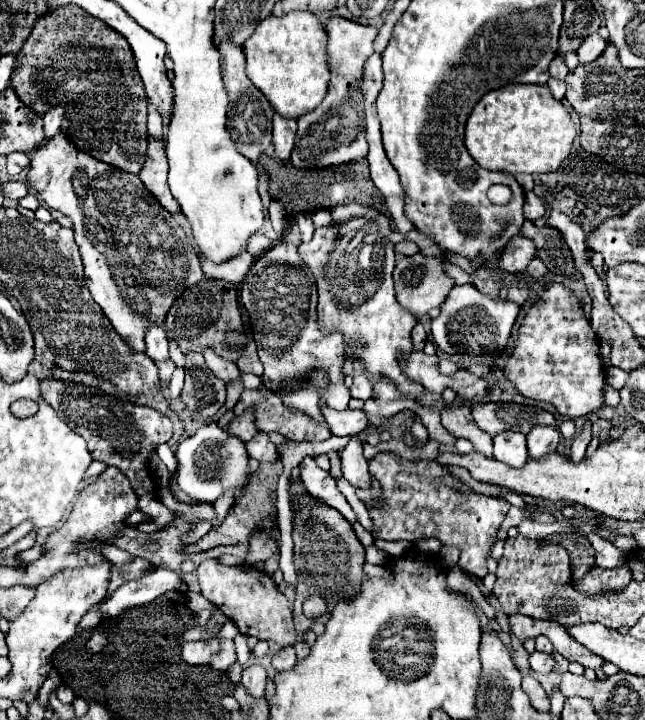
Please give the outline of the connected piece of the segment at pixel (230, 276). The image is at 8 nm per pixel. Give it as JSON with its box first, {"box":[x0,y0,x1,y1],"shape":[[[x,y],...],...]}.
{"box":[202,253,252,285],"shape":[[[242,253],[236,255],[230,261],[224,261],[222,265],[216,265],[208,259],[202,259],[202,271],[206,277],[214,277],[214,279],[224,279],[230,281],[234,285],[238,285],[244,279],[244,273],[248,273],[248,267],[252,267],[252,255],[250,253]]]}

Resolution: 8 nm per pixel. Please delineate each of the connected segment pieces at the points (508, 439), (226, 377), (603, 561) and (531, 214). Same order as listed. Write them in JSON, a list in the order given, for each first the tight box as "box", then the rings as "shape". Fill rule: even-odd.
[{"box":[492,431,528,467],"shape":[[[514,431],[496,433],[492,437],[494,457],[512,467],[522,467],[528,459],[528,449],[526,449],[524,439],[526,439],[524,433],[514,433]]]},{"box":[202,349,240,381],"shape":[[[204,349],[202,351],[204,359],[206,359],[206,365],[210,367],[210,371],[222,379],[222,381],[240,381],[240,371],[236,367],[236,363],[220,357],[218,353],[214,353],[212,349]]]},{"box":[586,533,626,567],"shape":[[[588,533],[586,539],[590,541],[592,549],[596,551],[596,565],[598,567],[618,567],[618,565],[626,563],[626,555],[620,549],[616,549],[612,543],[608,543],[606,539],[602,539],[594,533]]]},{"box":[524,191,542,221],"shape":[[[524,191],[524,217],[536,221],[542,215],[542,199],[534,191]]]}]

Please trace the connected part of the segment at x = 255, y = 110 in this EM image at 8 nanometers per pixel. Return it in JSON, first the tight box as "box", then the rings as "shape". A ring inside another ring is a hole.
{"box":[218,39,272,161],"shape":[[[224,39],[218,45],[220,59],[222,59],[222,75],[224,75],[224,85],[230,97],[230,107],[228,107],[228,131],[234,135],[236,149],[250,161],[258,161],[260,155],[266,151],[266,147],[272,143],[272,105],[264,97],[260,89],[250,83],[246,71],[244,71],[244,53],[242,45],[234,43],[230,39]]]}

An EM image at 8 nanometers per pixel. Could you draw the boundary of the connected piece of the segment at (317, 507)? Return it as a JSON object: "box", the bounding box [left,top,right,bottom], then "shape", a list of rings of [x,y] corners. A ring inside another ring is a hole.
{"box":[290,481,364,635],"shape":[[[290,481],[290,499],[294,509],[294,565],[298,573],[298,589],[294,601],[294,625],[298,635],[308,631],[310,621],[302,615],[302,603],[312,593],[330,593],[334,601],[352,597],[364,579],[364,547],[360,545],[352,525],[332,507],[314,499],[300,481]]]}

